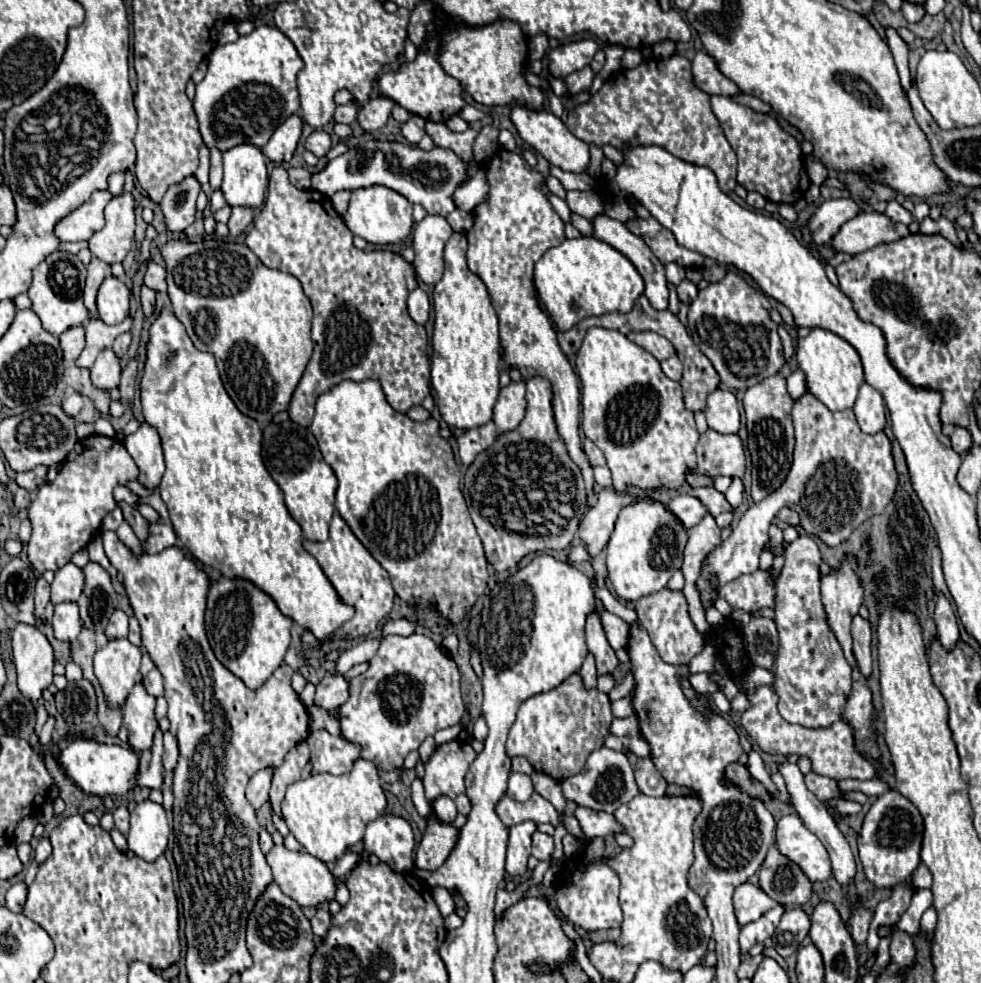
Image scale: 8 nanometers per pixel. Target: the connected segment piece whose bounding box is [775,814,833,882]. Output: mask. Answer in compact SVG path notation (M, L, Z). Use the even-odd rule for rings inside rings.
M797 814L783 816L777 822L777 846L807 874L811 882L825 882L833 876L829 854L811 830L807 830Z

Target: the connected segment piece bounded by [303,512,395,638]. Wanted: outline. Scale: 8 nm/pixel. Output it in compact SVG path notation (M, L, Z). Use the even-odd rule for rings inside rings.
M335 512L331 520L329 538L325 542L305 540L303 548L319 562L319 566L323 568L325 576L331 580L341 600L355 606L355 616L349 622L345 622L333 638L359 638L375 632L381 620L393 608L395 590L391 586L391 578L387 570L383 570L383 566L371 556L371 552L357 540L357 536L351 532L345 520Z

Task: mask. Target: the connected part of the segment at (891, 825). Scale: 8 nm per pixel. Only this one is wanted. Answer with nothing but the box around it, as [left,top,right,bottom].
[859,790,923,888]

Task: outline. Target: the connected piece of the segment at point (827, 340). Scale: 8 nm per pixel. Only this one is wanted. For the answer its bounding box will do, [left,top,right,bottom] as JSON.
[797,328,865,410]

